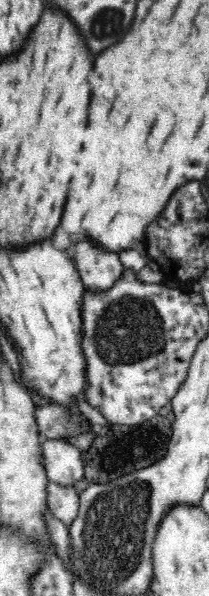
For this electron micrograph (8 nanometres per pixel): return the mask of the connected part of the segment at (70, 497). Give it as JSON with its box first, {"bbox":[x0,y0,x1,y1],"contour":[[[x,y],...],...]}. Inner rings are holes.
{"bbox":[47,481,80,526],"contour":[[[48,481],[47,484],[47,510],[51,514],[63,522],[63,524],[70,526],[75,520],[80,509],[80,498],[78,491],[74,487],[63,487]]]}

